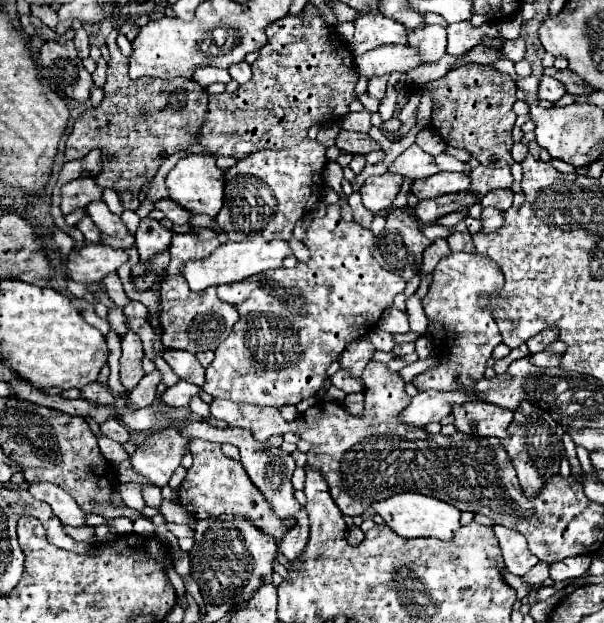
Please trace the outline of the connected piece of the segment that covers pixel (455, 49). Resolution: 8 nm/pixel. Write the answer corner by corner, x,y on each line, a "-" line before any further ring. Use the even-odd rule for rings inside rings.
469,22
449,24
447,26
447,54
451,54
451,56
465,54
473,46
477,46
483,36
495,38
501,34
499,34
497,26
491,22
485,22
481,28
473,28

